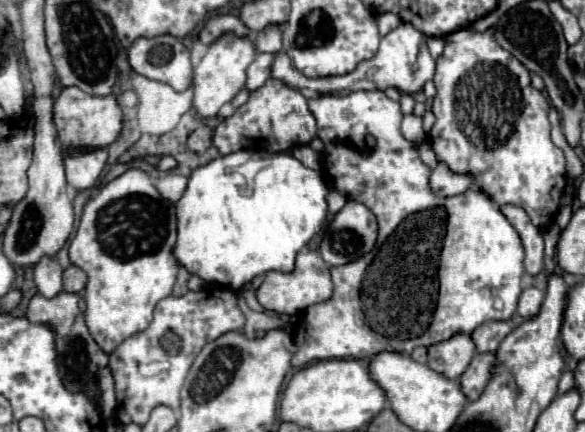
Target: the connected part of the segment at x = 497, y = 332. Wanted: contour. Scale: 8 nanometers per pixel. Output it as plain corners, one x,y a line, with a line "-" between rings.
488,321
482,323
474,333
472,333
472,341
476,345
476,353
484,353
484,351
496,351
500,341
510,333
510,323
506,321

